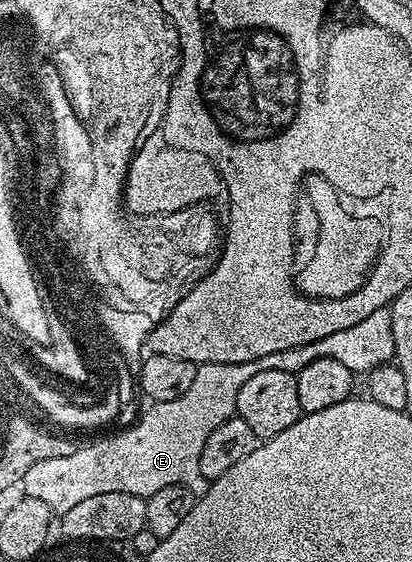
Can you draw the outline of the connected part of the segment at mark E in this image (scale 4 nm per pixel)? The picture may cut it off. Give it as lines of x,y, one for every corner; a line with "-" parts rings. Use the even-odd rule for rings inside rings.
388,307
374,309
370,317
358,321
358,325
350,325
350,329
330,333
330,337
322,337
322,341
314,341
310,345
270,353
270,357
241,363
199,364
194,385
190,385
182,397
149,406
149,411
133,427
109,439
80,445
70,457
51,458
32,465
22,482
23,494
46,501
57,516
74,509
74,505
86,501
86,497
98,497
98,493
134,493
147,497
158,493
158,489
166,489
166,485
181,483
199,497
210,486
209,480
202,477
202,469
198,469
202,445
206,445
206,437
210,437
218,425
236,415
238,389
242,389
254,373
266,373
266,369
295,373
306,369
310,361
318,361
318,357
330,357
354,373
369,373
379,366
391,364
396,358
391,310

